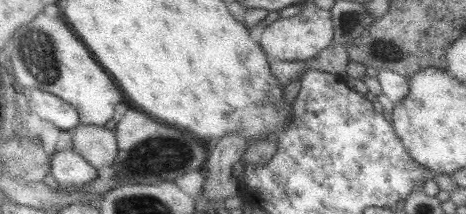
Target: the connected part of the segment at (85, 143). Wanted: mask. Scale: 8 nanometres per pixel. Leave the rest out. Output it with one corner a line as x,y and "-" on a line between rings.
94,124
82,125
71,130
73,149
96,170
108,173
118,155
115,131

